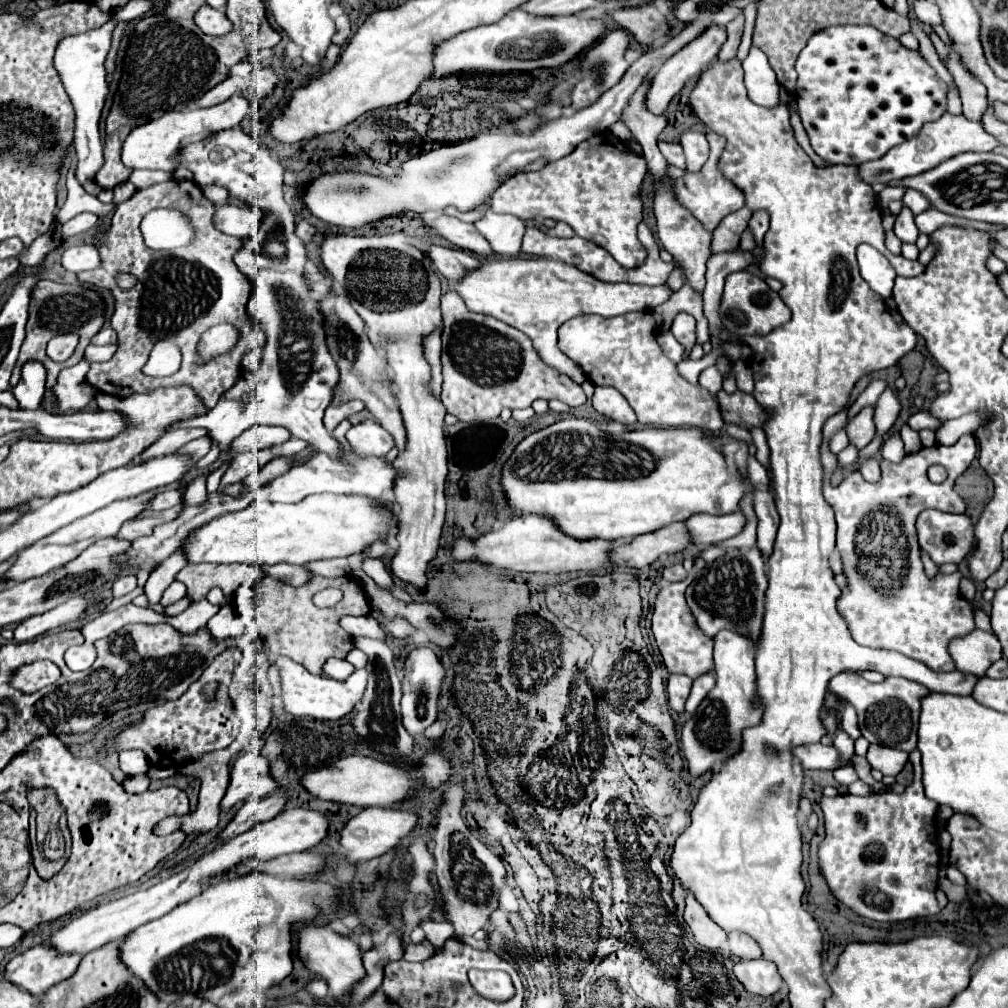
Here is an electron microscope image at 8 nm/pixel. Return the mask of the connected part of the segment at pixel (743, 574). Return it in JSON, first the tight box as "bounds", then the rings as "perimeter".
{"bounds":[687,548,767,640],"perimeter":[[[757,548],[751,550],[727,550],[727,554],[713,564],[705,566],[687,588],[687,604],[707,636],[715,636],[719,630],[733,630],[749,634],[759,640],[763,624],[763,598],[767,590],[765,558]]]}

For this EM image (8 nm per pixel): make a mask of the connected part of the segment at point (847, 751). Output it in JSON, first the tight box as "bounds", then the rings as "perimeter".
{"bounds":[833,730,855,758],"perimeter":[[[839,730],[837,734],[835,734],[835,742],[833,742],[833,746],[837,748],[837,750],[841,750],[841,756],[843,758],[851,758],[853,754],[855,754],[855,740],[849,736],[849,734],[845,734],[843,730]]]}

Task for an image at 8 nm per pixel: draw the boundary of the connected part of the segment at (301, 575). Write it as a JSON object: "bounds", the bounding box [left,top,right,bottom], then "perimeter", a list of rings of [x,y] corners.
{"bounds":[263,564,315,586],"perimeter":[[[277,564],[277,566],[263,566],[267,576],[273,576],[281,582],[293,584],[293,586],[303,586],[307,584],[315,574],[307,566],[293,566],[293,564]]]}

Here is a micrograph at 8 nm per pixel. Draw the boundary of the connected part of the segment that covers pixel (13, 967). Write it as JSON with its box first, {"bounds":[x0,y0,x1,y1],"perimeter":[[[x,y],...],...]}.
{"bounds":[3,946,81,996],"perimeter":[[[35,946],[15,956],[3,976],[31,994],[43,996],[51,986],[71,978],[81,962],[81,954],[61,954],[53,946]]]}

